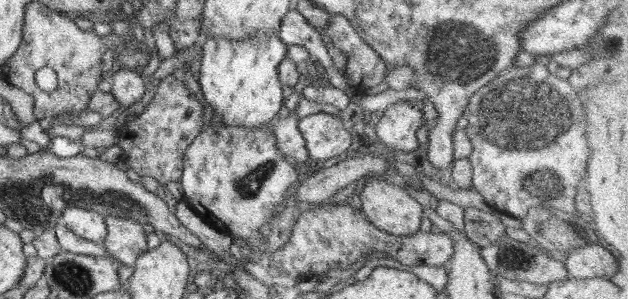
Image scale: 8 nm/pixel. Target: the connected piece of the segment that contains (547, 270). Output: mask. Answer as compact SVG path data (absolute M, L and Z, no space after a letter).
M508 234L497 239L494 243L482 247L480 253L493 274L509 280L550 283L563 280L569 276L566 264L553 259L544 247L529 244L523 238L521 238L521 241L517 241L517 238L512 239Z

